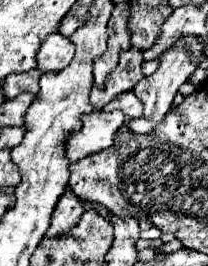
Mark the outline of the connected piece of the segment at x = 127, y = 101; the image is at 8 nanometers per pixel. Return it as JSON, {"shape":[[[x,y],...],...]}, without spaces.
{"shape":[[[125,92],[115,96],[109,104],[105,104],[103,110],[121,110],[127,118],[139,118],[143,114],[143,104],[133,92]]]}

